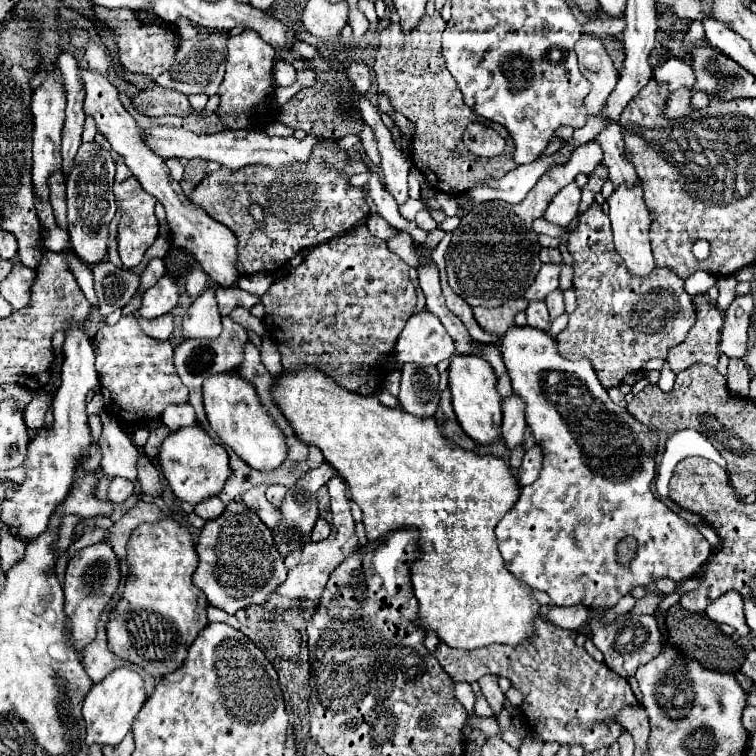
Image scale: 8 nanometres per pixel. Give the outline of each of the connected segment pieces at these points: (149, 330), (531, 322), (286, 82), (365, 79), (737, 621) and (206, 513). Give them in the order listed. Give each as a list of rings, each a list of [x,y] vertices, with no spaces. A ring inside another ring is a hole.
[[[167,313],[167,315],[155,317],[155,319],[139,319],[139,325],[141,325],[143,333],[147,333],[149,337],[167,341],[173,331],[173,317]]]
[[[545,301],[529,303],[529,307],[527,307],[525,313],[527,313],[527,325],[529,325],[529,327],[537,327],[537,329],[549,331],[549,327],[551,327],[551,319],[549,319]]]
[[[277,61],[275,67],[273,67],[273,81],[277,87],[289,87],[293,85],[297,77],[297,71],[291,63],[285,63],[285,61]]]
[[[361,61],[361,63],[351,63],[351,65],[347,67],[347,75],[349,75],[349,79],[351,79],[353,85],[355,85],[355,89],[357,89],[361,95],[365,95],[367,89],[371,87],[371,83],[373,83],[371,67],[369,67],[365,61]]]
[[[727,591],[725,595],[721,595],[715,603],[707,607],[705,613],[715,623],[731,625],[741,639],[751,633],[749,625],[745,623],[745,615],[743,615],[743,597],[735,591]]]
[[[217,495],[215,497],[209,497],[209,499],[205,499],[205,501],[201,501],[201,503],[195,505],[195,513],[201,519],[205,519],[205,521],[217,517],[221,511],[223,511],[223,501]]]

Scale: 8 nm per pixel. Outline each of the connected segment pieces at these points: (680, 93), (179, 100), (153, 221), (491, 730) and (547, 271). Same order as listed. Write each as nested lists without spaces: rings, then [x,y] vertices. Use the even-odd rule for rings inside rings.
[[[687,87],[677,89],[677,91],[671,95],[669,103],[667,103],[665,115],[667,115],[667,117],[685,117],[685,115],[689,115],[689,113],[693,111],[691,95],[693,95],[693,91],[687,89]]]
[[[151,85],[149,89],[137,93],[133,97],[133,105],[143,115],[151,115],[151,117],[157,117],[157,115],[189,117],[189,115],[193,115],[193,107],[191,107],[187,95],[159,87],[159,85]]]
[[[129,177],[125,181],[115,181],[113,185],[113,191],[123,207],[123,217],[119,221],[119,233],[117,233],[117,239],[119,239],[119,255],[121,255],[121,261],[127,269],[133,269],[141,263],[145,251],[153,245],[153,241],[157,239],[157,229],[159,229],[159,221],[155,217],[155,203],[157,199],[151,197],[143,187],[141,183],[135,179],[135,177]]]
[[[475,714],[473,715],[473,719],[471,719],[471,725],[473,725],[473,727],[479,727],[479,729],[485,731],[487,735],[499,735],[499,733],[501,733],[501,727],[499,727],[497,719],[494,719],[493,716],[480,718]]]
[[[545,263],[545,265],[541,265],[541,271],[537,273],[533,285],[527,289],[525,297],[529,301],[545,299],[545,295],[549,295],[551,291],[555,291],[559,287],[561,269],[563,269],[563,263]]]

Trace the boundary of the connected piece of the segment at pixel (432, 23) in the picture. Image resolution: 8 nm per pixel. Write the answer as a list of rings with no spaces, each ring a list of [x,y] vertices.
[[[439,13],[433,17],[423,17],[415,33],[407,39],[401,35],[399,23],[391,23],[379,35],[381,43],[377,49],[377,59],[373,65],[379,93],[383,91],[395,111],[403,113],[407,119],[415,123],[413,135],[413,163],[425,175],[433,189],[443,191],[451,197],[457,197],[477,183],[491,183],[505,177],[517,165],[513,163],[513,139],[507,141],[507,155],[499,155],[493,159],[481,159],[469,153],[463,145],[463,131],[469,123],[481,121],[481,117],[463,103],[463,93],[459,91],[455,79],[447,71],[447,61],[441,53],[441,33],[445,29],[445,21]]]

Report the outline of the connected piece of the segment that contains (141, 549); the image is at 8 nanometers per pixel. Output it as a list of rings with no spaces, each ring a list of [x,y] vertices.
[[[165,519],[163,523],[147,523],[143,527],[137,527],[131,537],[129,553],[127,553],[127,565],[129,575],[125,583],[125,591],[121,601],[111,613],[109,627],[107,627],[107,639],[109,647],[115,655],[121,659],[139,665],[145,669],[151,677],[163,679],[169,673],[177,671],[183,665],[183,659],[187,657],[187,651],[201,629],[207,627],[207,597],[193,585],[191,577],[197,569],[197,551],[195,543],[191,539],[191,533],[175,523],[173,519]]]

